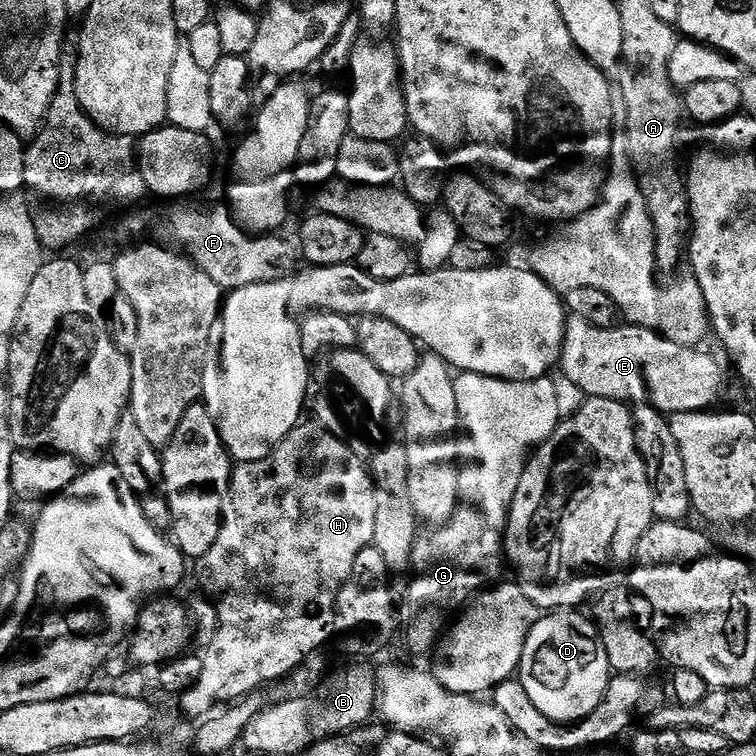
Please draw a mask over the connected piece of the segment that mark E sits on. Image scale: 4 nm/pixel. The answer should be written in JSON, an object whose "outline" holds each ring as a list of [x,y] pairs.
{"outline":[[[569,315],[564,321],[564,345],[560,351],[559,371],[582,389],[585,397],[610,398],[631,402],[633,405],[653,404],[659,412],[702,412],[713,407],[724,388],[724,368],[708,352],[699,347],[679,344],[660,332],[635,326],[599,328],[586,318]]]}

